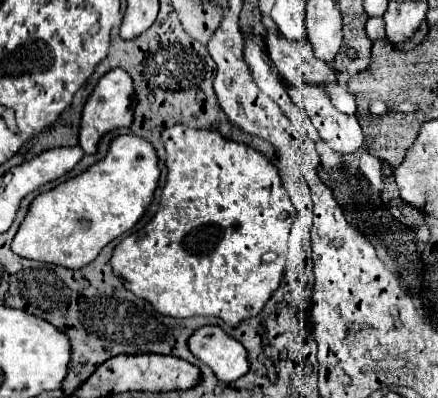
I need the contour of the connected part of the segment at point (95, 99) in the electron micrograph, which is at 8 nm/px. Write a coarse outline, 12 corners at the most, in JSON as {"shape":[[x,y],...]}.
{"shape":[[123,69],[99,79],[79,127],[95,153],[101,135],[133,121],[133,81]]}

